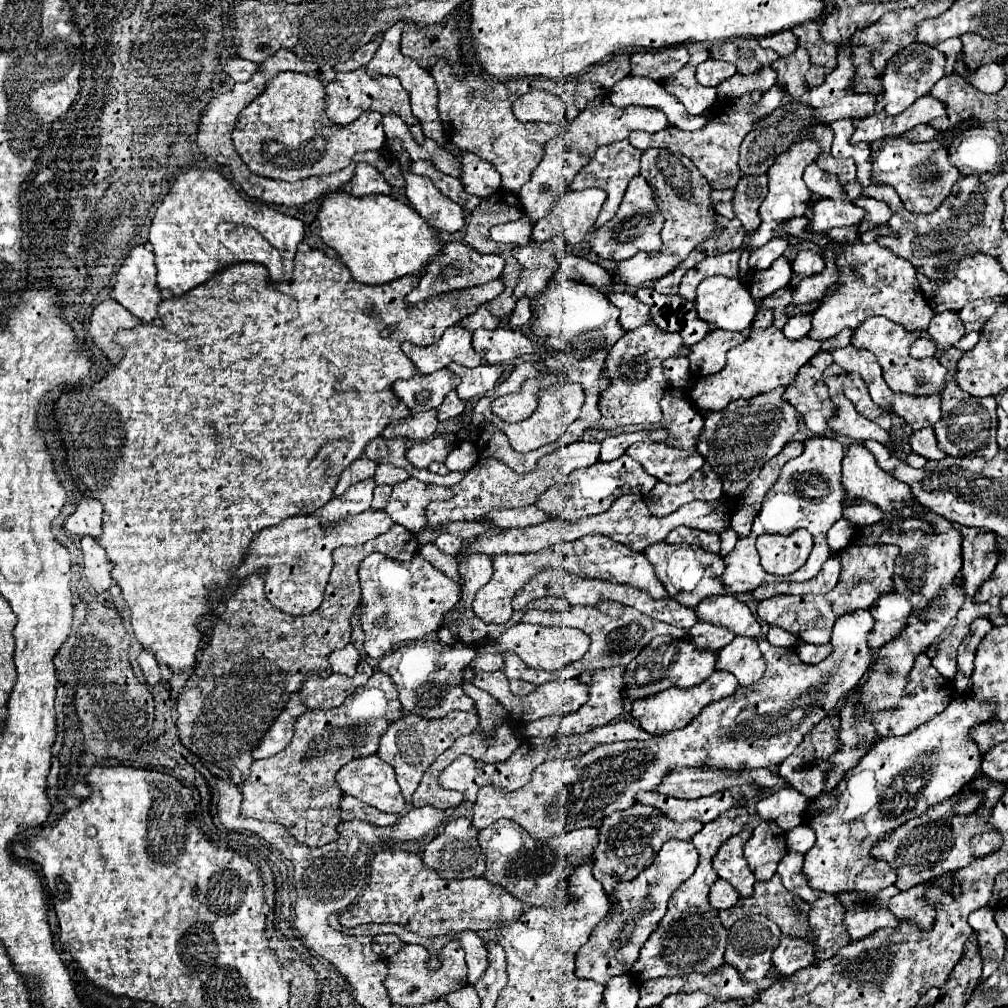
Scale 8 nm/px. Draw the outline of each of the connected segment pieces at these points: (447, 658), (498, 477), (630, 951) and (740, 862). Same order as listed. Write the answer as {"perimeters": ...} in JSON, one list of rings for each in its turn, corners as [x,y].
{"perimeters":[[[[413,640],[409,644],[403,644],[395,652],[385,654],[379,662],[379,670],[389,674],[397,684],[399,700],[407,714],[417,714],[427,720],[439,720],[449,712],[475,708],[475,702],[459,688],[461,672],[469,666],[471,658],[475,658],[475,650],[463,646],[463,642],[445,646],[433,640]]],[[[571,442],[559,450],[553,450],[551,454],[543,456],[535,470],[529,474],[517,474],[507,464],[503,464],[497,458],[479,458],[477,464],[465,474],[465,478],[451,486],[451,492],[455,494],[451,500],[445,502],[429,502],[425,508],[427,524],[423,530],[439,528],[445,522],[475,522],[479,520],[487,510],[493,508],[507,508],[507,506],[529,506],[535,502],[535,498],[547,490],[547,486],[555,486],[559,482],[565,482],[569,474],[577,468],[587,468],[597,462],[599,458],[599,442]]],[[[671,838],[663,844],[663,848],[659,850],[657,858],[649,868],[645,868],[635,880],[627,884],[619,884],[615,888],[615,898],[621,902],[623,908],[619,914],[609,912],[605,922],[599,924],[597,930],[593,930],[589,942],[577,952],[575,974],[579,978],[591,978],[599,984],[607,984],[607,980],[617,974],[629,974],[631,964],[639,956],[641,946],[665,916],[671,894],[685,880],[693,876],[697,868],[697,860],[699,860],[699,854],[691,842]]],[[[745,826],[741,834],[731,836],[715,854],[713,858],[713,868],[715,872],[727,880],[741,898],[747,898],[753,894],[753,884],[755,884],[755,876],[749,870],[749,864],[743,856],[743,842],[749,838],[751,828]]]]}

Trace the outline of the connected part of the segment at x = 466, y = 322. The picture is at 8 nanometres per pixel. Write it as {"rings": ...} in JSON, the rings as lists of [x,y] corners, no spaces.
{"rings":[[[479,306],[473,314],[469,314],[469,316],[465,316],[461,322],[459,322],[459,326],[463,326],[463,328],[467,328],[467,330],[477,330],[477,328],[497,328],[499,326],[499,320],[497,318],[493,318],[489,312],[487,312],[487,308],[485,306]]]}

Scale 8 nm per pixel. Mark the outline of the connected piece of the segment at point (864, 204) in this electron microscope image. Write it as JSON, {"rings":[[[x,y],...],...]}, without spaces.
{"rings":[[[861,196],[859,200],[855,200],[855,204],[861,206],[861,208],[867,212],[867,216],[865,216],[865,220],[863,220],[861,228],[859,228],[859,234],[863,234],[865,230],[873,230],[873,228],[877,228],[877,226],[883,226],[883,224],[887,224],[889,218],[891,218],[889,206],[887,206],[885,202],[875,200],[875,198]]]}

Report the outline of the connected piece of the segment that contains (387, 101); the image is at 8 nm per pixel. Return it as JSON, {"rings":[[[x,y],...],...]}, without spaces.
{"rings":[[[359,68],[359,70],[353,70],[353,72],[337,74],[335,80],[333,82],[325,82],[323,88],[325,88],[325,112],[327,112],[327,116],[333,122],[349,124],[355,118],[359,118],[359,114],[365,112],[365,110],[377,110],[381,114],[395,112],[395,114],[399,114],[403,118],[403,122],[407,126],[411,126],[411,132],[413,132],[415,141],[419,144],[423,142],[425,134],[423,134],[423,128],[421,128],[421,122],[413,116],[409,94],[401,86],[399,78],[395,78],[395,76],[381,76],[381,74],[373,78],[365,68]]]}

